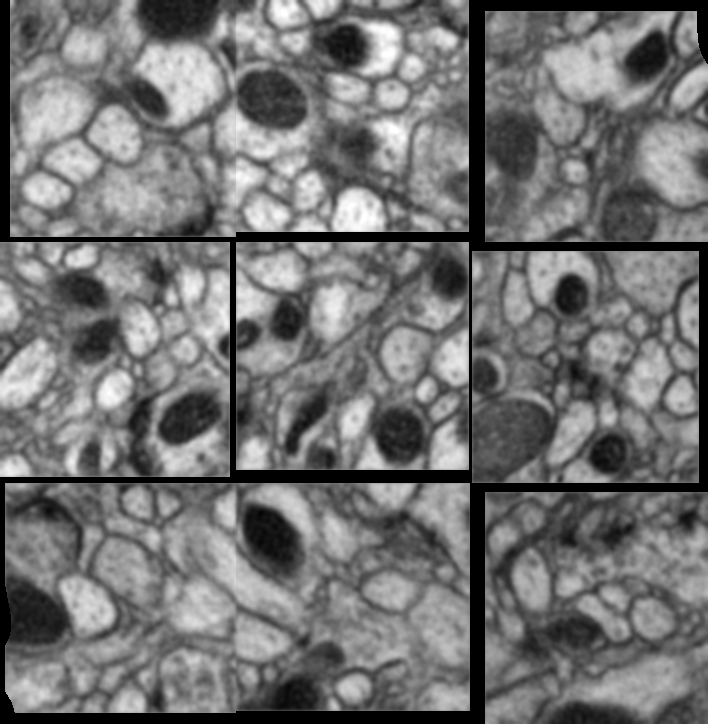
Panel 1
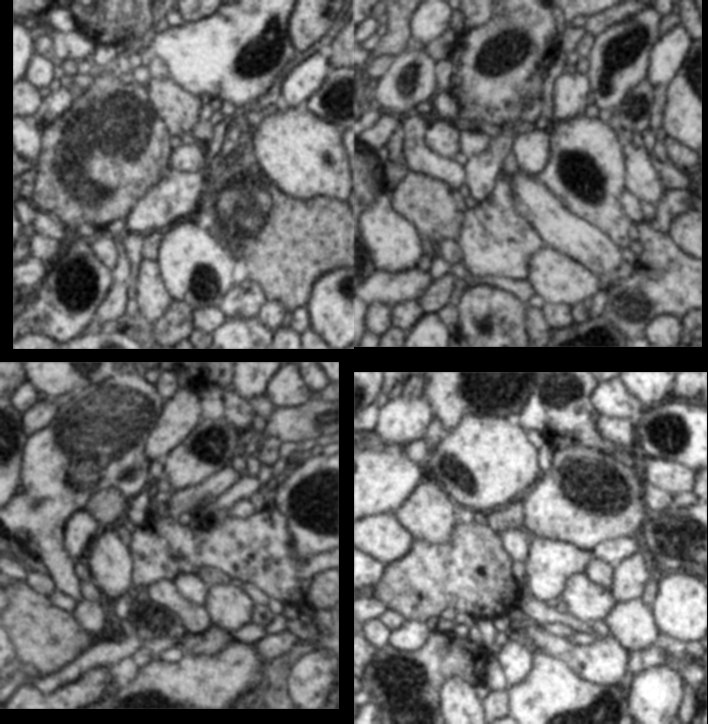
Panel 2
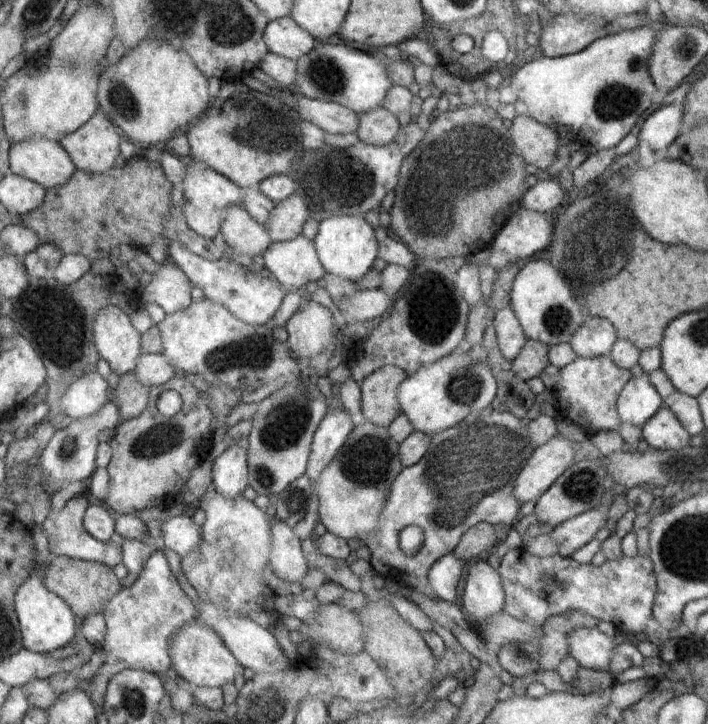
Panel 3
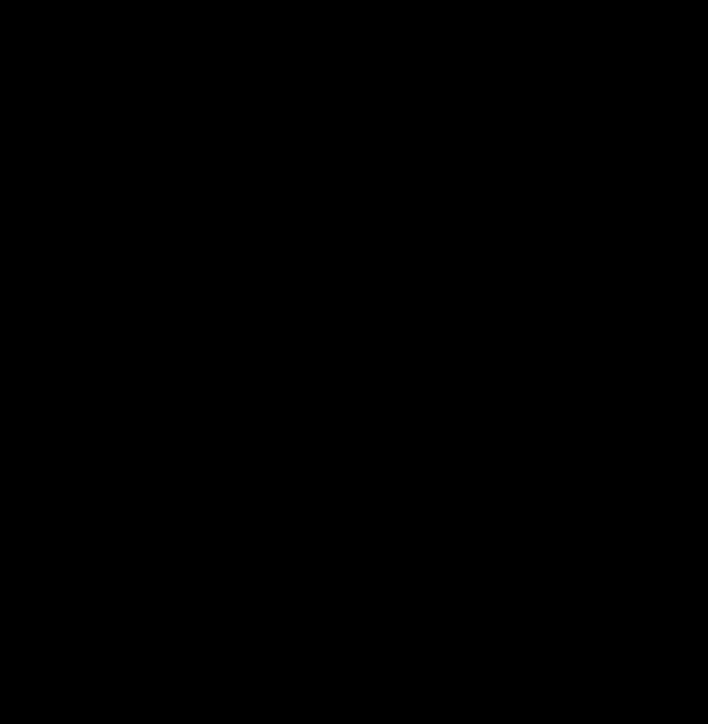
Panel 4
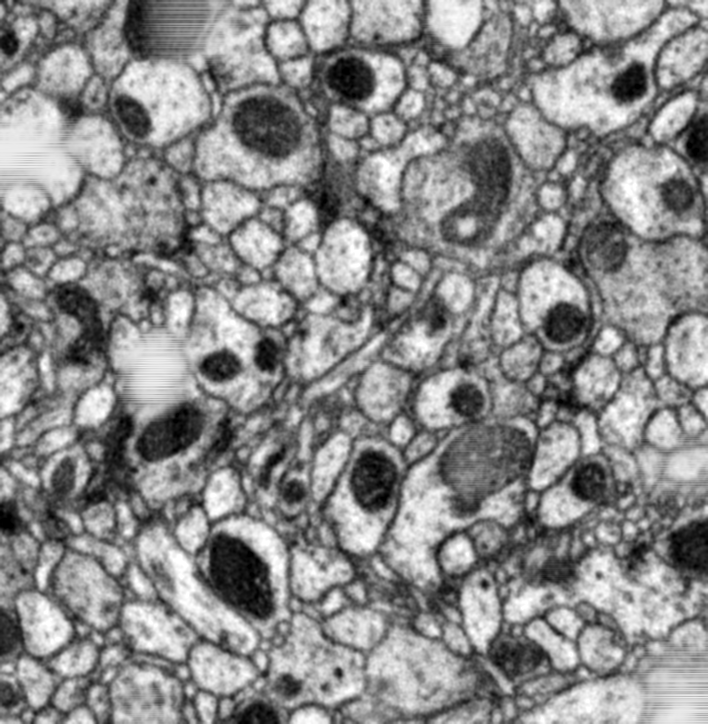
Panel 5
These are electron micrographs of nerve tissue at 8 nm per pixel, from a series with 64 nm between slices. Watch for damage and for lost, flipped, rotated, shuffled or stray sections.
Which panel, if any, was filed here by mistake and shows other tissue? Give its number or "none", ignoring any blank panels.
none

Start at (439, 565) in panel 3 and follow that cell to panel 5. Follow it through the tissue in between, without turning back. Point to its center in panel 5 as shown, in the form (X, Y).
(457, 555)

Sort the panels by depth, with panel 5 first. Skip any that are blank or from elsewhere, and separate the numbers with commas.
5, 1, 2, 3

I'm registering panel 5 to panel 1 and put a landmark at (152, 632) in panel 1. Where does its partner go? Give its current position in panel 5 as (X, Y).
(105, 652)

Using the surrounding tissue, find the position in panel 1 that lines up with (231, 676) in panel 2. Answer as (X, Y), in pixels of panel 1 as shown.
(653, 687)

